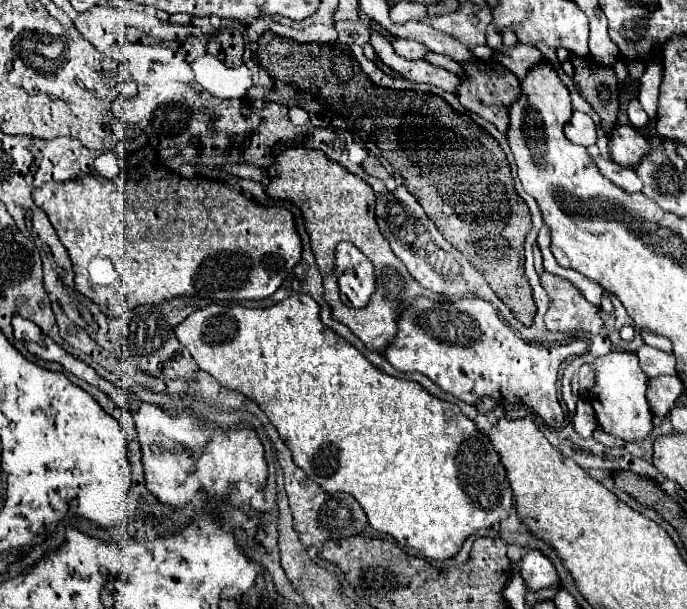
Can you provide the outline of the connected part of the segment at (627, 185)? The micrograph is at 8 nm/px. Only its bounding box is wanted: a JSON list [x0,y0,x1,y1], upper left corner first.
[595,158,641,192]

